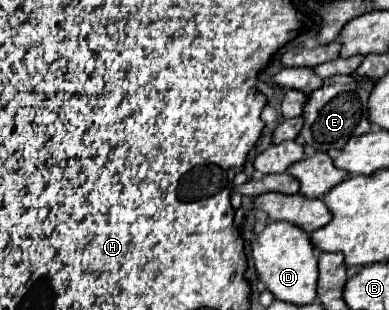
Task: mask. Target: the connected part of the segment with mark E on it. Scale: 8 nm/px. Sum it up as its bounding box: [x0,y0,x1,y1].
[299,76,373,152]

